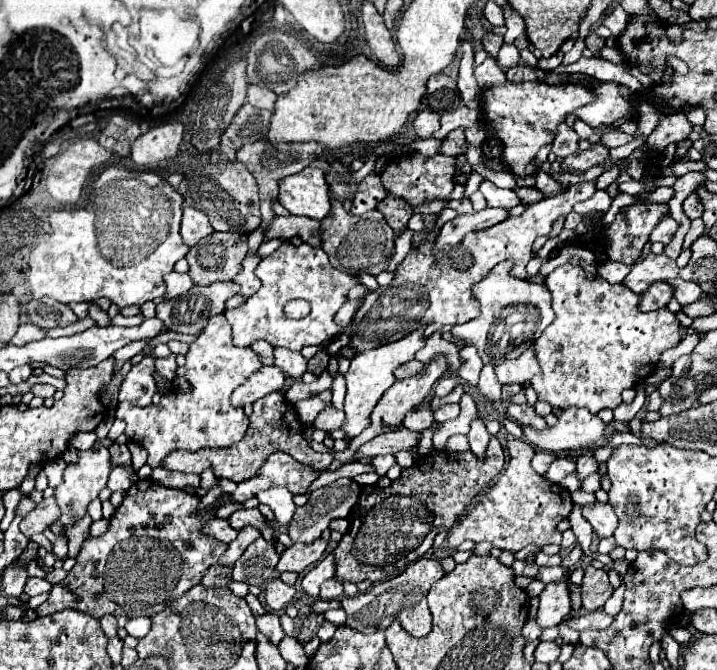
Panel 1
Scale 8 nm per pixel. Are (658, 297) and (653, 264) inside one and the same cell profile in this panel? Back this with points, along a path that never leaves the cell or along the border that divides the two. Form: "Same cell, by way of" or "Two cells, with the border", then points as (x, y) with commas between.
Two cells, with the border (641, 294), (645, 293), (655, 282), (668, 282)

